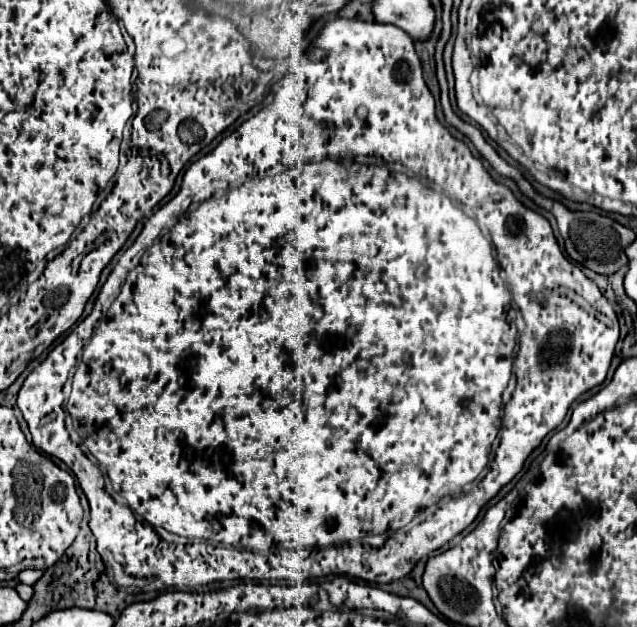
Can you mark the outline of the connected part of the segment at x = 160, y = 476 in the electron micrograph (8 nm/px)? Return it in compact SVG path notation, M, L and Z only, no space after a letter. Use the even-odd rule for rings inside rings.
M337 17L337 19L331 19L331 21L327 21L327 23L325 23L325 27L323 27L323 29L321 29L321 33L319 33L319 35L317 35L317 39L315 39L315 43L313 43L313 47L311 47L311 51L309 51L309 55L307 55L307 63L305 63L305 65L303 65L303 69L301 69L301 71L299 71L299 73L297 73L297 75L293 75L293 73L289 73L289 75L285 75L285 77L283 77L283 79L281 79L281 81L277 81L277 83L273 83L273 87L271 87L271 93L273 93L273 101L271 101L271 103L269 103L269 105L267 105L267 107L263 107L263 109L261 109L261 111L257 111L257 113L255 113L255 115L253 115L253 117L251 117L251 119L247 119L247 121L243 121L243 123L241 123L241 125L239 125L239 127L237 127L237 129L235 129L235 131L233 131L233 133L231 133L231 135L227 135L227 137L225 137L225 139L223 139L223 141L221 141L221 143L219 143L219 145L217 145L217 147L215 147L215 149L213 149L213 151L211 151L211 153L207 153L207 155L205 155L205 157L201 157L201 159L199 159L199 161L195 161L195 163L193 163L193 165L191 165L191 167L189 167L189 169L187 169L187 171L185 171L185 177L183 177L183 183L181 183L181 189L179 189L179 193L177 193L177 195L175 195L175 197L173 197L173 199L171 199L171 201L169 201L169 203L167 203L167 205L165 205L165 207L161 207L161 209L157 209L157 210L155 210L155 211L154 211L154 212L153 212L153 214L152 214L152 215L151 215L151 216L150 216L150 217L149 217L149 218L148 218L148 219L147 219L147 220L146 220L146 222L145 222L145 223L144 223L144 226L143 226L143 229L142 229L142 231L141 231L141 233L140 233L140 234L139 234L139 236L138 236L138 237L137 237L137 238L136 238L136 240L135 240L135 241L134 241L134 243L133 243L133 244L132 244L132 245L131 245L131 247L129 247L129 248L128 248L128 249L127 249L127 250L126 250L126 251L125 251L125 253L123 253L123 254L122 254L122 256L120 256L120 258L119 258L119 260L118 260L118 262L117 262L117 264L116 264L116 265L115 265L115 266L114 266L114 268L113 268L113 270L112 270L112 272L111 272L111 273L110 273L110 275L109 275L109 277L108 277L108 279L107 279L107 281L106 281L106 282L105 282L105 283L104 283L104 285L103 285L103 286L102 286L102 288L101 288L101 289L100 289L100 292L99 292L99 295L98 295L98 297L97 297L97 299L96 299L96 301L95 301L95 303L94 303L94 307L93 307L93 310L92 310L92 312L91 312L91 313L90 313L90 314L89 314L89 315L88 315L88 316L87 316L87 317L86 317L86 318L85 318L85 319L83 319L83 321L81 321L81 322L80 322L80 323L79 323L79 324L78 324L78 325L77 325L77 327L75 327L75 329L73 329L73 331L71 331L71 333L69 333L69 335L67 335L67 337L65 337L65 339L63 339L63 341L61 341L61 343L59 343L59 345L57 345L57 347L55 347L55 349L53 349L53 351L51 351L51 353L49 353L49 355L47 355L47 359L45 359L45 361L41 361L41 365L37 365L37 367L35 367L35 369L33 369L33 371L31 371L31 373L29 373L29 375L27 375L27 379L25 379L25 383L23 383L23 387L21 387L21 391L19 391L19 397L17 397L17 405L19 405L19 409L21 409L21 413L23 413L23 417L25 417L25 421L27 421L27 423L29 423L29 431L31 431L31 437L33 437L33 445L35 445L35 447L37 447L37 449L41 449L41 451L45 451L45 453L47 453L47 455L51 455L51 457L57 457L57 459L61 459L61 461L63 461L63 463L65 463L65 465L67 465L67 467L69 467L69 469L71 469L71 471L73 471L73 473L75 473L75 477L77 477L77 479L79 479L79 485L81 485L81 487L83 487L83 493L85 493L85 495L87 495L87 499L89 499L89 507L91 507L91 521L89 521L89 527L91 527L91 531L93 531L93 535L95 535L95 539L97 539L97 551L99 551L99 553L101 553L101 555L103 555L103 553L107 553L107 551L109 551L109 553L113 553L113 557L115 557L115 561L119 561L119 563L121 563L121 565L123 565L123 569L125 569L125 571L127 571L127 573L129 573L129 575L137 575L137 577L155 577L155 581L153 581L153 583L151 583L151 585L147 585L147 591L151 591L151 589L157 589L157 591L165 591L165 589L185 589L185 587L187 587L187 589L201 589L201 587L205 587L205 585L209 585L209 583L215 583L215 581L225 581L225 579L253 579L253 581L261 581L261 579L289 579L289 581L295 581L295 583L303 583L303 581L307 581L307 579L309 579L309 577L323 577L323 575L329 575L329 573L333 573L333 575L351 575L351 577L359 577L359 579L363 579L363 581L369 581L369 583L375 583L375 585L383 585L383 583L391 583L391 581L397 581L397 579L401 579L401 577L405 577L405 575L409 575L409 571L411 571L411 569L413 569L413 565L415 565L415 563L417 563L417 561L419 561L419 559L421 559L421 557L425 557L425 555L429 555L429 553L431 553L431 551L435 551L435 549L439 549L439 547L443 547L443 545L445 545L445 543L447 543L447 541L451 541L451 539L453 539L453 537L455 537L455 535L457 535L457 533L461 533L461 531L463 531L463 529L465 529L465 527L467 527L467 525L469 525L469 523L473 523L473 519L475 519L475 517L477 517L477 515L479 515L479 511L481 511L481 507L483 507L483 505L485 505L485 503L487 503L487 501L489 501L489 499L493 499L493 497L495 497L495 495L497 495L497 493L499 493L499 489L501 489L501 487L503 487L503 485L507 485L507 483L509 483L509 481L511 481L511 479L513 479L513 477L515 477L515 475L517 475L517 473L519 473L519 471L521 471L521 467L523 467L523 463L525 463L525 459L527 459L527 457L529 457L529 453L531 453L531 451L533 451L533 449L535 449L535 447L537 447L537 445L539 445L539 443L541 443L541 441L543 441L543 437L545 437L545 435L547 435L547 433L549 433L549 431L553 431L553 429L555 429L555 427L557 427L557 425L561 425L561 421L563 421L563 419L565 419L565 415L567 415L567 409L569 409L569 405L571 405L571 403L573 403L573 401L575 401L575 399L577 399L577 397L579 397L579 395L583 395L583 393L585 393L585 391L589 391L589 389L593 389L593 387L597 387L597 385L601 385L601 383L603 383L603 381L605 381L605 377L607 377L607 371L609 371L609 365L611 365L611 359L613 359L613 351L615 351L615 343L617 343L617 339L619 339L619 323L617 323L617 315L615 315L615 311L613 311L613 307L611 307L611 303L609 303L609 301L607 301L607 299L605 299L605 297L603 297L603 293L601 293L601 291L599 291L599 287L597 287L597 285L595 285L595 283L593 283L593 281L591 281L591 279L587 279L587 277L585 277L585 275L583 275L583 271L581 271L581 269L579 269L579 267L575 267L575 265L573 265L573 263L569 263L569 261L567 261L567 259L565 259L565 255L563 255L563 253L561 253L561 249L559 249L559 245L557 245L557 239L555 239L555 235L553 235L553 231L551 231L551 225L549 225L549 221L547 221L547 219L545 219L545 217L543 217L543 215L539 215L539 213L533 213L533 211L529 211L529 209L525 209L525 207L523 207L523 205L521 205L521 203L519 203L519 201L517 201L517 199L515 199L515 197L513 197L513 193L511 193L511 191L509 191L509 189L507 189L507 187L505 187L505 185L499 185L499 183L495 183L495 181L493 181L493 179L491 179L491 175L489 175L489 173L487 173L487 171L485 171L485 167L483 167L483 165L481 165L481 161L479 161L479 159L477 159L477 157L473 157L473 155L471 155L471 151L469 151L469 147L467 147L467 145L465 145L465 143L461 143L461 141L457 141L457 139L455 139L455 137L451 137L451 133L449 133L449 131L447 131L447 129L445 129L445 127L443 127L443 125L441 125L441 123L439 123L439 121L437 121L437 117L435 117L435 99L433 99L433 95L431 95L431 91L429 91L429 89L427 89L427 85L425 85L425 81L423 81L423 75L421 75L421 61L419 61L419 57L417 57L417 53L415 53L415 47L413 47L413 41L411 41L411 37L409 37L409 35L407 35L407 33L405 33L405 31L401 31L401 29L397 29L397 27L395 27L395 25L385 25L385 23L369 23L369 21L359 21L359 19L345 19L345 17ZM339 151L340 151L340 158L345 158L345 157L347 157L347 158L352 158L352 157L353 157L353 158L354 158L354 157L356 157L356 156L359 156L359 155L368 155L368 156L374 156L374 157L378 157L378 163L373 163L373 164L372 164L372 165L361 165L361 163L355 163L355 161L353 161L353 159L339 159L339 157L337 157L337 153L339 153ZM83 345L85 345L85 347L87 347L87 349L85 349L85 351L83 351L83 357L81 357L81 363L79 363L79 367L77 367L77 371L75 371L75 377L73 377L73 391L71 391L71 397L69 397L69 403L67 403L67 411L69 411L69 415L71 415L71 419L73 419L73 425L75 425L75 429L77 429L77 433L79 433L79 435L81 435L81 439L83 439L83 443L85 443L85 445L87 445L87 447L89 447L89 451L91 451L91 455L93 455L93 457L95 457L95 459L97 459L97 461L99 461L99 467L97 467L97 465L95 465L95 463L93 463L93 461L91 461L91 459L89 459L89 457L87 457L87 455L85 455L85 453L83 453L83 451L81 451L81 448L80 448L80 446L79 446L79 445L78 445L78 444L76 444L76 443L75 443L75 441L71 441L71 437L69 437L69 433L67 433L67 427L65 427L65 409L63 409L63 383L65 383L65 381L67 381L67 377L69 377L69 371L72 371L72 370L73 370L73 368L74 368L74 367L75 367L75 365L76 365L76 363L77 363L77 358L78 358L78 355L79 355L79 351L81 351L81 349L83 349ZM499 429L501 429L501 439L499 439L499 445L497 445L497 449L495 449L495 457L493 457L493 461L491 461L491 463L489 463L489 455L491 455L491 445L493 445L493 439L495 439L495 437L497 437L497 433L499 433ZM487 463L489 463L489 471L487 471L487 475L485 475L485 477L483 477L483 479L481 479L481 481L477 481L477 487L475 487L475 489L473 489L473 491L471 491L471 493L463 493L463 485L467 485L467 483L471 483L471 481L473 481L473 479L477 479L477 477L479 477L479 473L481 473L481 471L483 471L483 469L485 469L485 467L487 467ZM99 469L101 469L101 471L103 471L103 473L105 473L105 475L109 475L109 479L111 479L111 483L113 483L113 489L115 489L115 491L116 491L116 492L118 492L118 493L119 493L119 494L120 494L120 495L121 495L121 496L122 496L122 497L124 497L124 498L125 498L125 499L126 499L126 500L127 500L127 503L129 503L129 505L127 505L127 507L125 507L125 505L119 505L119 503L115 503L115 499L113 499L113 497L111 497L111 495L109 495L109 493L107 493L107 491L105 491L105 483L103 483L103 475L101 475L101 471L99 471ZM429 505L439 505L439 507L437 507L437 511L435 511L435 513L433 513L433 515L431 515L431 517L427 517L427 519L425 519L425 521L421 521L421 523L419 523L419 525L415 525L415 527L411 527L411 529L409 529L409 531L407 531L407 533L405 533L405 531L403 531L403 527L405 527L405 525L409 525L409 523L411 523L411 519L413 519L413 517L415 517L415 515L417 515L417 513L419 513L419 511L421 511L421 509L423 509L423 507L429 507ZM131 509L133 509L133 511L134 511L134 512L135 512L135 513L136 513L136 514L137 514L137 515L140 515L140 516L142 516L142 517L143 517L143 518L144 518L144 519L143 519L143 521L139 521L139 519L137 519L137 517L135 517L135 515L133 515L133 511L131 511ZM155 527L163 527L163 529L167 529L167 531L169 531L169 533L173 533L173 535L179 535L179 537L187 537L187 539L191 539L191 543L185 543L185 545L179 545L179 543L169 543L169 541L165 541L165 539L163 539L163 537L161 537L161 535L159 535L159 533L157 533L157 531L155 531ZM375 535L377 535L377 537L383 537L383 543L381 543L381 545L371 545L371 543L369 543L369 537L375 537Z

